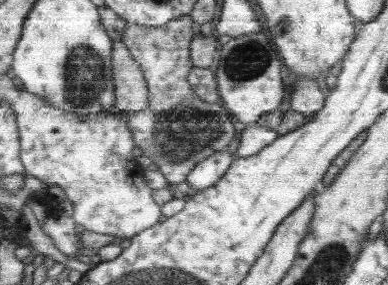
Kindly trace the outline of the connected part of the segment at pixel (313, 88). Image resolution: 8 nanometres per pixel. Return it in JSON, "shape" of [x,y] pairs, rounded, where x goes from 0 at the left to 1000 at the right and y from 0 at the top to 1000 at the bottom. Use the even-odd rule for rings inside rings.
{"shape":[[[768,277],[750,330],[747,382],[804,421],[804,407],[835,379],[838,330],[809,277]]]}

